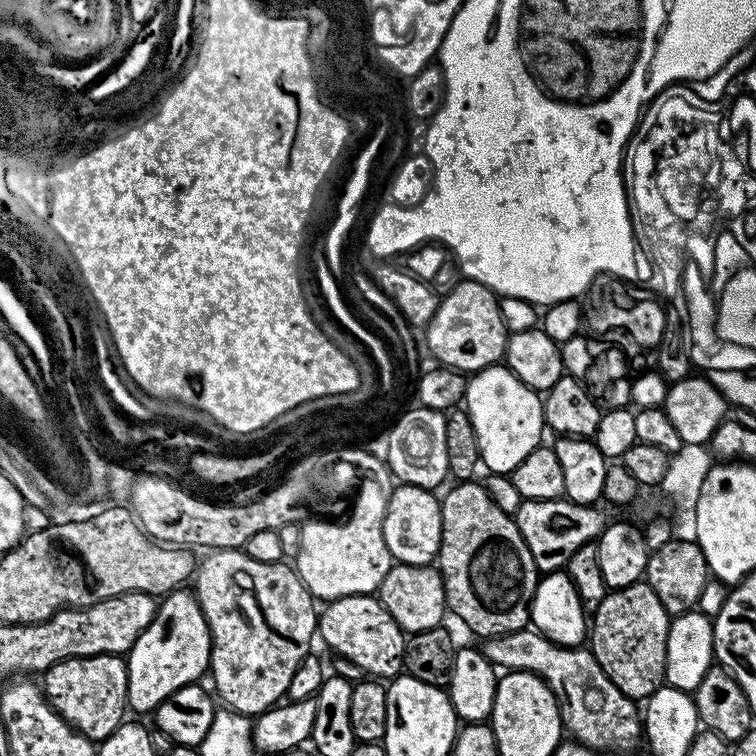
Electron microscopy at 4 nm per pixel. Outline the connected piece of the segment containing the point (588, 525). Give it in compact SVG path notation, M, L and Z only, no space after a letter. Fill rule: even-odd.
M567 498L559 500L524 500L517 509L514 519L522 538L528 544L530 554L536 563L536 571L540 574L547 574L563 569L568 559L574 555L584 544L591 544L600 535L606 523L606 517L599 512L599 507L586 504L574 504Z

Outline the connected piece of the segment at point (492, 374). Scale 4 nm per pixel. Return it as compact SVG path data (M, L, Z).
M493 366L475 373L467 381L463 403L466 405L466 411L473 426L473 434L479 448L479 459L482 461L483 467L488 467L486 469L489 473L510 474L518 466L518 462L522 462L522 458L526 458L526 454L541 447L540 435L546 432L544 402L541 393L526 386L508 367Z

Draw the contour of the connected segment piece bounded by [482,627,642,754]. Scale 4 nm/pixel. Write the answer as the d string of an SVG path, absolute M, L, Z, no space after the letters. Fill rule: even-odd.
M531 627L524 628L520 632L511 632L505 636L494 636L485 639L482 644L482 651L485 658L497 669L511 670L514 672L532 672L536 676L541 676L546 682L546 686L554 694L554 698L560 707L560 719L565 733L568 732L573 741L583 744L585 748L595 748L597 753L608 752L628 752L636 743L642 740L642 716L638 711L637 701L631 700L598 666L598 658L587 647L577 646L575 648L565 648L562 644L556 644Z

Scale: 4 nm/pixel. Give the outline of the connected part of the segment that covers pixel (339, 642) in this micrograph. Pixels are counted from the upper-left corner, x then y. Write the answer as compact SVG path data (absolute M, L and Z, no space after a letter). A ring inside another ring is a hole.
M369 594L367 596L343 596L340 600L333 600L331 602L325 603L323 605L322 611L318 616L318 636L319 639L324 639L330 647L333 648L332 652L337 656L344 656L349 659L350 662L357 664L361 667L364 674L367 674L372 678L384 678L382 676L388 676L387 678L392 678L401 671L402 665L404 663L404 646L406 643L406 633L403 628L398 626L398 622L393 618L393 616L386 610L386 606L381 604L379 599L375 595Z

